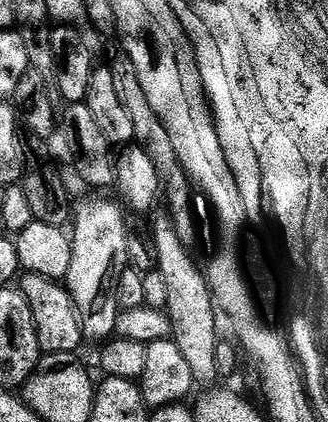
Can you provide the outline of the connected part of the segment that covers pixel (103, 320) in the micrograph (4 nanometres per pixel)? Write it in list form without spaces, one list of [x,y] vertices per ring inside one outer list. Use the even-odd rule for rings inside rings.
[[[95,199],[84,207],[75,231],[73,230],[71,264],[65,280],[66,289],[75,303],[75,312],[79,315],[79,328],[83,331],[83,338],[87,343],[96,345],[115,335],[115,317],[120,312],[119,305],[113,298],[115,286],[119,283],[121,273],[129,267],[124,208],[118,202],[115,203]]]

